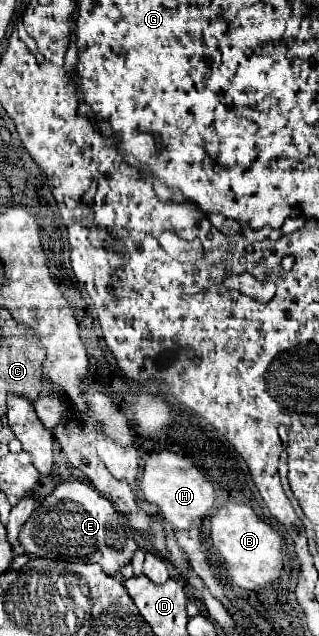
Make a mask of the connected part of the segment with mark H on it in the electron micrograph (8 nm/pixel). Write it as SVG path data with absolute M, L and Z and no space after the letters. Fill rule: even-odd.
M158 451L148 455L142 475L138 479L138 487L142 491L144 501L156 505L164 521L170 523L174 529L190 529L190 525L208 515L214 505L212 483L206 481L204 475L186 457L176 455L172 451Z

